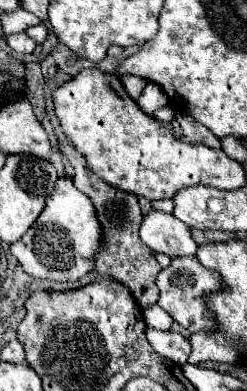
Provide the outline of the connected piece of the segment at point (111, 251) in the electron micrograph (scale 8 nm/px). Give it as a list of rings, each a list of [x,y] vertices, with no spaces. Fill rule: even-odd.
[[[60,142],[58,148],[76,170],[74,184],[80,188],[80,192],[84,192],[92,200],[92,204],[96,208],[96,216],[98,216],[98,222],[102,228],[102,248],[94,256],[96,272],[110,276],[116,282],[120,282],[122,286],[126,286],[132,292],[132,296],[136,298],[136,302],[140,304],[140,308],[146,310],[148,306],[158,302],[158,288],[156,288],[154,280],[162,268],[156,262],[154,252],[150,252],[150,248],[146,248],[146,244],[142,244],[142,240],[138,236],[138,228],[142,222],[138,198],[130,196],[128,192],[118,192],[116,188],[110,188],[110,184],[106,184],[102,178],[94,176],[94,172],[90,172],[90,168],[86,164],[86,158],[74,146]]]

